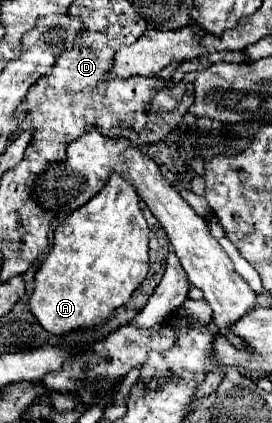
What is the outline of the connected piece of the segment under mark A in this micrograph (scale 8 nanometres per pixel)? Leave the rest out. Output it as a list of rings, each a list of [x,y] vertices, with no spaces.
[[[110,173],[104,189],[56,227],[54,243],[36,271],[34,293],[30,297],[30,309],[46,331],[62,335],[72,329],[88,329],[96,323],[106,321],[114,313],[114,309],[128,303],[134,289],[146,279],[148,225],[138,203],[140,199],[136,189],[122,175]]]

